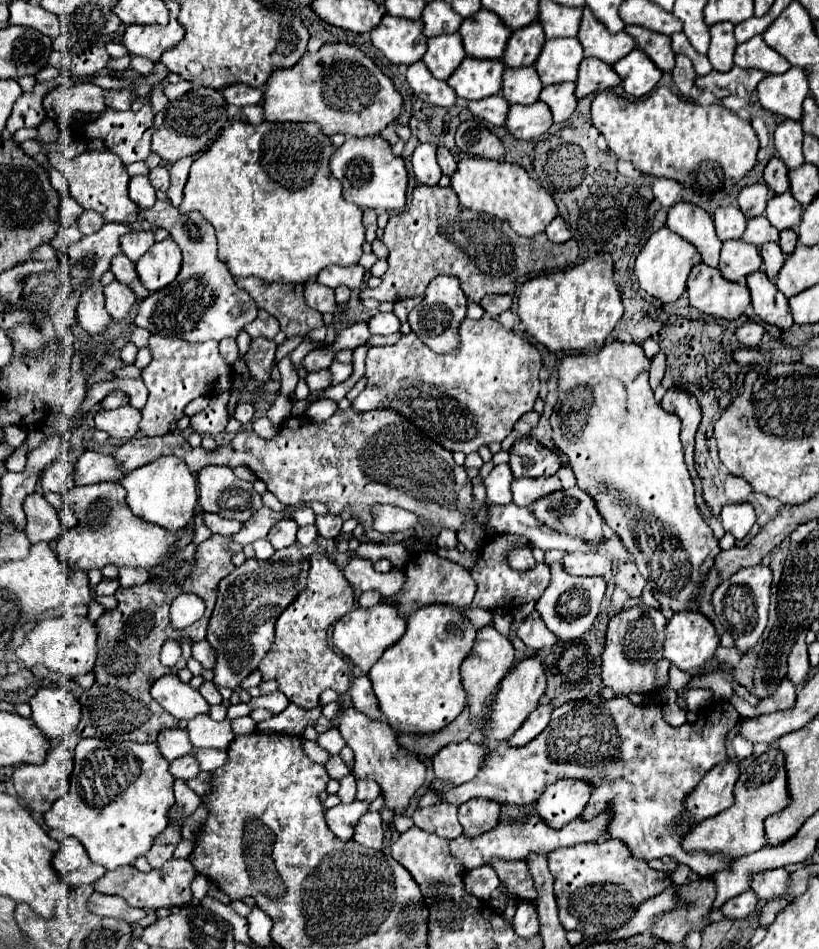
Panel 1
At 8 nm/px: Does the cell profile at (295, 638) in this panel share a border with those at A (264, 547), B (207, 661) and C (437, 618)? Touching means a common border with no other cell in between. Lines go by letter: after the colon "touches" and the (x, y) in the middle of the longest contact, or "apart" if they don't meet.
A: apart
B: apart
C: apart

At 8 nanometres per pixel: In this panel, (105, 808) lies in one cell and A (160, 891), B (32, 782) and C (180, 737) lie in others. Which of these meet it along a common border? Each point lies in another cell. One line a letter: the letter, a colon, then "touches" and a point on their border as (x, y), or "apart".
A: touches (119, 866)
B: touches (67, 778)
C: touches (161, 752)

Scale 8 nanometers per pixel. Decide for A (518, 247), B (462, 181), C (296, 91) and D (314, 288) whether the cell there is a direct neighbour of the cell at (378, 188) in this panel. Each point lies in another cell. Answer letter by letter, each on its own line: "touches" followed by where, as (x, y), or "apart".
A: touches (397, 212)
B: apart
C: touches (363, 136)
D: apart

